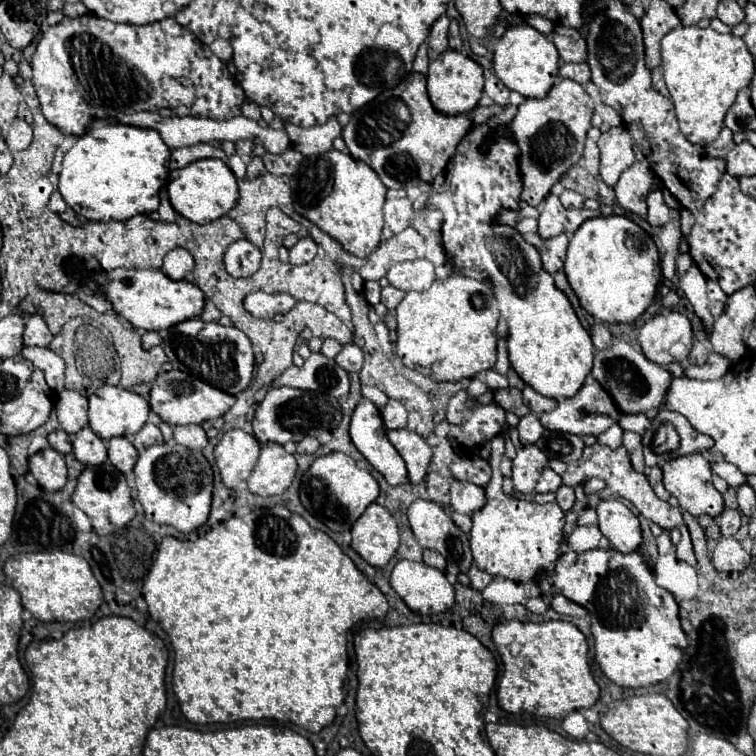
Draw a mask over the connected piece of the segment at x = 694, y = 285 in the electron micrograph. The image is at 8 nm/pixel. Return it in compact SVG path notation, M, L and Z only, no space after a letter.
M692 264L692 268L690 268L684 276L680 276L680 288L684 290L688 302L692 304L692 308L694 308L694 312L696 312L696 316L702 320L706 334L710 336L714 318L712 318L712 314L710 314L710 310L708 310L706 276L702 274L702 270L700 270L696 264Z

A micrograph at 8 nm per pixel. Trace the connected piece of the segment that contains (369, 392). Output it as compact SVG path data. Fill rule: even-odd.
M362 386L362 394L364 394L364 398L368 398L370 402L374 402L378 408L384 408L386 402L388 402L388 396L386 396L382 390L374 388L374 386Z

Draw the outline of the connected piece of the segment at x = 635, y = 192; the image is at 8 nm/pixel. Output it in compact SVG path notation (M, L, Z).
M640 160L622 172L614 186L618 204L625 210L639 216L647 213L646 196L654 186L654 172L646 160Z

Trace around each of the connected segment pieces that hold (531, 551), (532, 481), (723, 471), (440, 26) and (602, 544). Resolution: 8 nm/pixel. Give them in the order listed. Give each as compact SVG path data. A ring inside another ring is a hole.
M502 435L491 441L491 456L488 459L492 467L492 478L486 484L486 504L472 512L472 530L470 530L470 548L474 562L480 570L490 572L492 576L510 578L524 582L536 576L538 570L550 570L558 558L559 547L563 541L564 512L556 502L538 504L532 500L518 500L502 492L503 475L499 463L505 453Z
M536 444L522 446L514 458L514 468L512 468L512 480L516 490L524 494L532 494L546 466L548 466L548 458Z
M716 462L712 468L714 468L714 474L724 478L730 486L740 486L746 482L746 476L730 462Z
M440 16L434 24L432 24L432 30L430 30L430 36L428 36L428 46L430 46L430 58L436 60L442 52L448 50L448 16Z
M578 526L570 532L566 544L574 550L574 552L586 552L592 548L610 548L610 542L606 540L606 536L602 536L602 532L596 526Z

